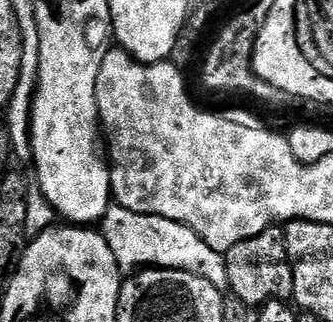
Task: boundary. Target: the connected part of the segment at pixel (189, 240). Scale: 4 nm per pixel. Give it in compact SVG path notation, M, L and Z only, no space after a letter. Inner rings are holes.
M111 204L102 218L101 233L115 255L117 266L123 272L147 267L187 271L207 280L221 291L226 291L229 287L224 255L207 245L190 226L182 222L167 220L154 214L131 212L130 209Z

